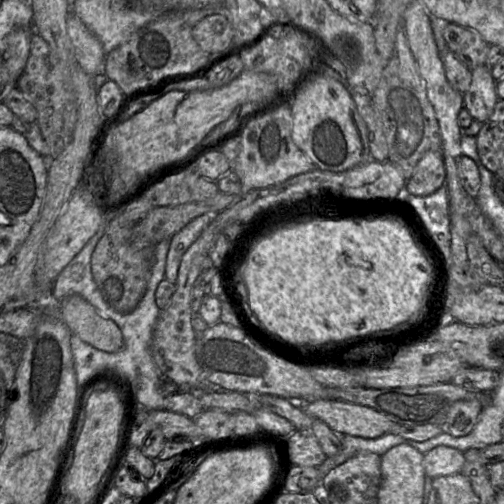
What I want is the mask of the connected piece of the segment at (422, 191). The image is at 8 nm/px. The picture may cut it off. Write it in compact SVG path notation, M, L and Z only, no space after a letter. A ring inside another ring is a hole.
M428 151L418 162L405 189L414 196L429 196L445 184L446 171L441 151Z

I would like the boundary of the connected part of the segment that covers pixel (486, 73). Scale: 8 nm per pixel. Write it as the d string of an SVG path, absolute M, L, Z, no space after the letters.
M487 65L472 70L469 89L463 94L464 107L474 120L484 123L493 113L498 96L497 81L492 77Z

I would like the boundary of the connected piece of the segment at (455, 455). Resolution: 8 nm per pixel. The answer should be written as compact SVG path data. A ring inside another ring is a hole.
M447 446L435 447L423 458L425 475L432 479L461 473L464 463L464 453Z

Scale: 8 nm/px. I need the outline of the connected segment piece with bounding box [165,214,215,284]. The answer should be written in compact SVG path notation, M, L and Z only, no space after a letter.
M203 214L196 217L171 237L165 267L166 280L176 284L178 269L184 253L210 224L214 215L215 214Z

